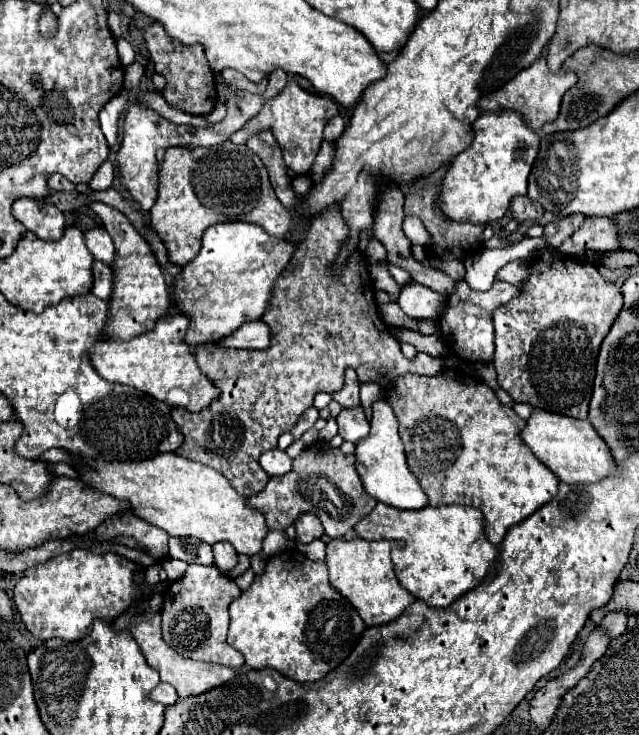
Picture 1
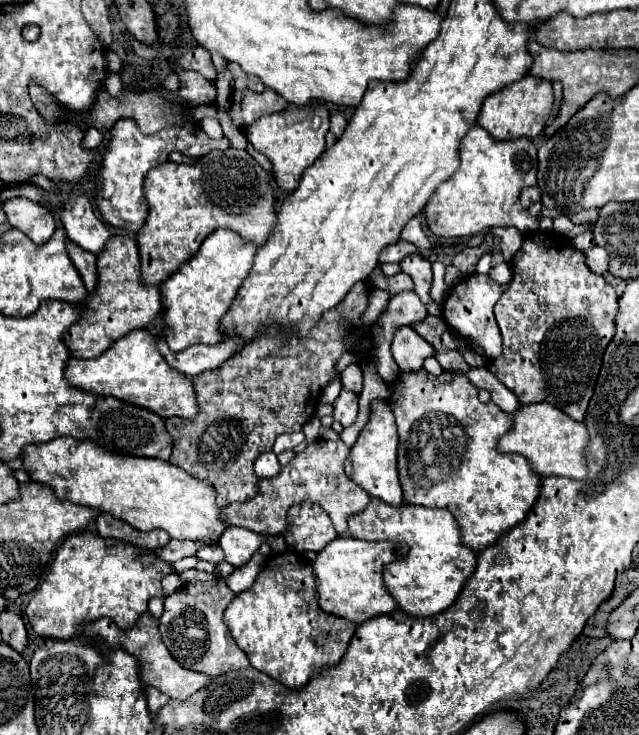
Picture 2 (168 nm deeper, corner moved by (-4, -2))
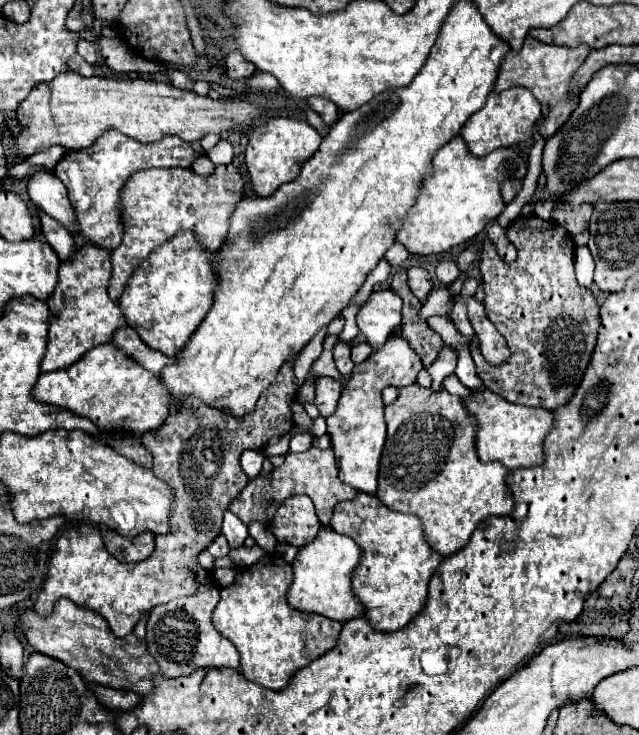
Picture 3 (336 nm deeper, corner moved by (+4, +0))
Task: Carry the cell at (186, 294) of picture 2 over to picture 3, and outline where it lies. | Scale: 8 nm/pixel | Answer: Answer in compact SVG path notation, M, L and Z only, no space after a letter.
M180 232L160 248L156 248L142 266L136 268L124 288L118 304L126 324L132 326L152 350L164 354L180 354L192 332L208 314L216 288L216 272L212 270L212 252L202 252L196 236Z

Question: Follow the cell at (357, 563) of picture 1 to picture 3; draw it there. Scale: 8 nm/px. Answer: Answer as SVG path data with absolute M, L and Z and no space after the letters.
M322 528L318 538L314 538L308 546L298 548L298 554L292 562L294 580L286 594L288 604L296 610L316 612L330 620L340 620L340 622L360 616L362 606L350 588L352 572L358 566L358 562L360 562L360 548L352 538L340 536L330 528Z

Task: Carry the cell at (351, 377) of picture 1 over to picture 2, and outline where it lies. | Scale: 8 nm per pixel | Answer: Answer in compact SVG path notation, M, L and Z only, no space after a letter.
M358 364L346 366L344 372L340 374L340 380L342 380L342 388L344 390L350 390L354 394L362 392L362 370L360 370Z

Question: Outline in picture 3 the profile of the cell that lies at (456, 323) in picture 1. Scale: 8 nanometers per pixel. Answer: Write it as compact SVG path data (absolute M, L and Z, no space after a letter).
M474 298L468 300L468 316L470 316L472 328L480 340L480 350L482 350L482 356L486 358L486 362L492 366L500 366L500 364L508 362L510 350L508 350L502 334L494 328L492 322L488 322L488 318L484 316L484 306Z

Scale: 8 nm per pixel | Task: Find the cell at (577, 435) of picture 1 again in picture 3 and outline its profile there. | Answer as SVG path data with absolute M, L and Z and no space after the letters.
M488 388L472 390L468 398L464 398L464 408L476 420L476 452L480 462L500 462L508 470L536 466L544 460L542 442L544 436L552 428L552 412L546 408L528 408L520 404L510 404L508 400L496 396Z

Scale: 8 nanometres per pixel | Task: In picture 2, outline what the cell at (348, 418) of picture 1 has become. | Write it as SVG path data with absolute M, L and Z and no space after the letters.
M342 390L340 396L334 402L334 420L338 420L342 426L352 426L358 416L358 396Z

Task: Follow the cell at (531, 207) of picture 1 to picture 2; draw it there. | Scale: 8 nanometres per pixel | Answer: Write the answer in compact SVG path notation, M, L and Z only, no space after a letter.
M534 186L534 188L526 188L522 194L520 194L520 202L524 208L530 208L534 202L540 202L540 190Z

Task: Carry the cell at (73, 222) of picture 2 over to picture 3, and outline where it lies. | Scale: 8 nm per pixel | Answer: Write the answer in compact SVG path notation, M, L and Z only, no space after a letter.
M42 170L42 172L36 172L34 176L30 176L28 196L46 214L50 214L58 222L62 222L68 232L72 232L76 228L76 218L74 218L72 204L68 200L66 186L54 174Z

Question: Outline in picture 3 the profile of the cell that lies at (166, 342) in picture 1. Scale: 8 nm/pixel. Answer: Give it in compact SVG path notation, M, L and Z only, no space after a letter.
M112 344L92 348L64 370L42 374L34 386L34 398L92 420L100 436L136 434L136 438L140 438L148 430L158 430L170 414L170 394L166 386Z

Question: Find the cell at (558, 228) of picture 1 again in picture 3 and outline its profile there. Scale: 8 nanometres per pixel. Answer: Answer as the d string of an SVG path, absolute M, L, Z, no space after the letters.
M558 204L556 210L552 211L551 218L560 226L564 226L572 236L576 236L588 228L592 208L594 208L592 204L580 204L580 206Z

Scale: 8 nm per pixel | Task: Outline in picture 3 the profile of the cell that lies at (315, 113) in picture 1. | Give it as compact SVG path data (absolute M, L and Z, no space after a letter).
M278 116L278 118L266 120L260 126L254 126L250 130L250 140L244 152L244 164L250 176L252 190L258 196L270 196L282 184L296 180L302 164L318 150L320 142L322 142L322 136L308 122L292 120L286 116Z

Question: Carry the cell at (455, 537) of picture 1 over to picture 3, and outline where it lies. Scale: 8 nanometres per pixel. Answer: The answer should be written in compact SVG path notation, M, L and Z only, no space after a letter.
M358 492L356 498L336 504L330 528L350 536L360 546L362 556L354 568L352 590L364 606L364 618L378 632L404 628L424 608L428 582L442 560L424 540L418 516L388 510L374 494Z

